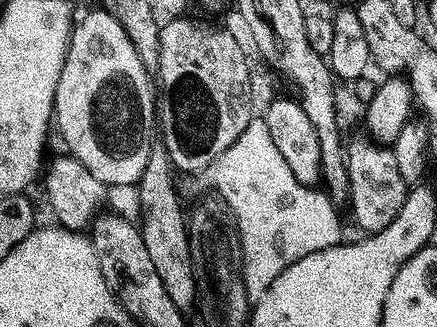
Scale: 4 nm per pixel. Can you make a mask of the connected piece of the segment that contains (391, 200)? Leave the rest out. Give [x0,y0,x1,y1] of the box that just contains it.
[347,135,411,235]

